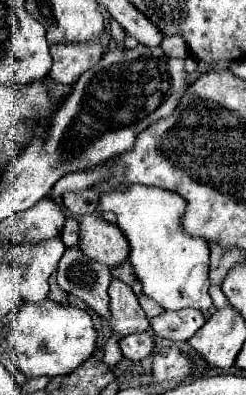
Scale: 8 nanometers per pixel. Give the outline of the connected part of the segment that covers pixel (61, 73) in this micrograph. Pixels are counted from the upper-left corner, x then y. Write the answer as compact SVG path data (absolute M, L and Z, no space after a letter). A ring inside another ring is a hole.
M99 41L89 45L51 45L53 67L47 77L61 85L73 85L87 69L91 69L103 55Z

